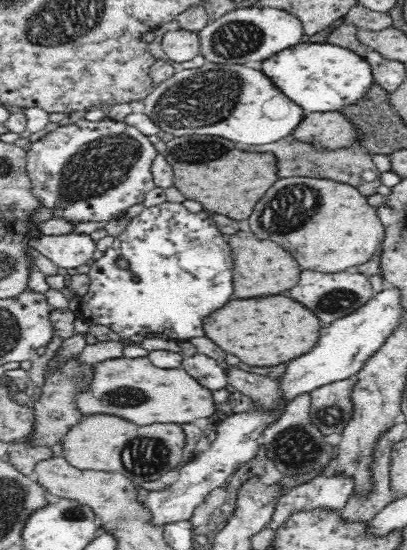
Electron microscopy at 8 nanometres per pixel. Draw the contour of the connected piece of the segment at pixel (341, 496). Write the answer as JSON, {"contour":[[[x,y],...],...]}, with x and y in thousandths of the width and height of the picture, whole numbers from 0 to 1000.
{"contour":[[[791,855],[764,873],[705,889],[683,904],[673,935],[656,958],[671,964],[705,947],[725,929],[774,925],[774,922],[811,922],[843,925],[865,900],[872,885],[870,871],[845,860],[818,860],[803,865]]]}

